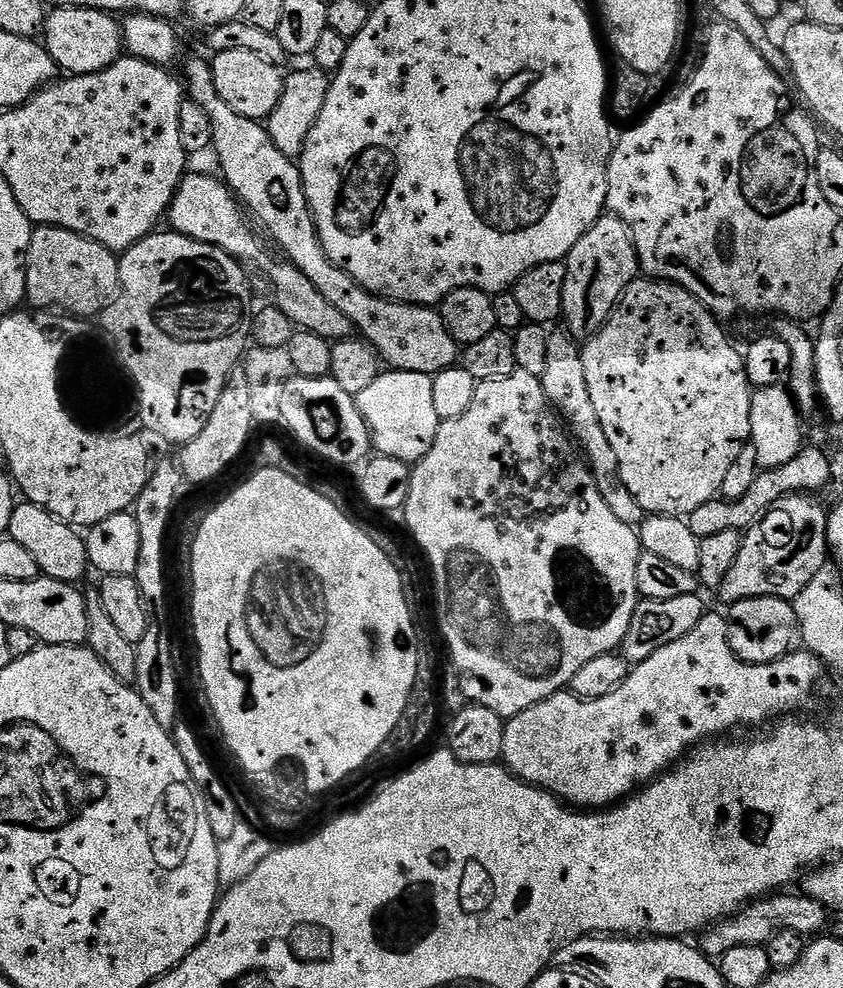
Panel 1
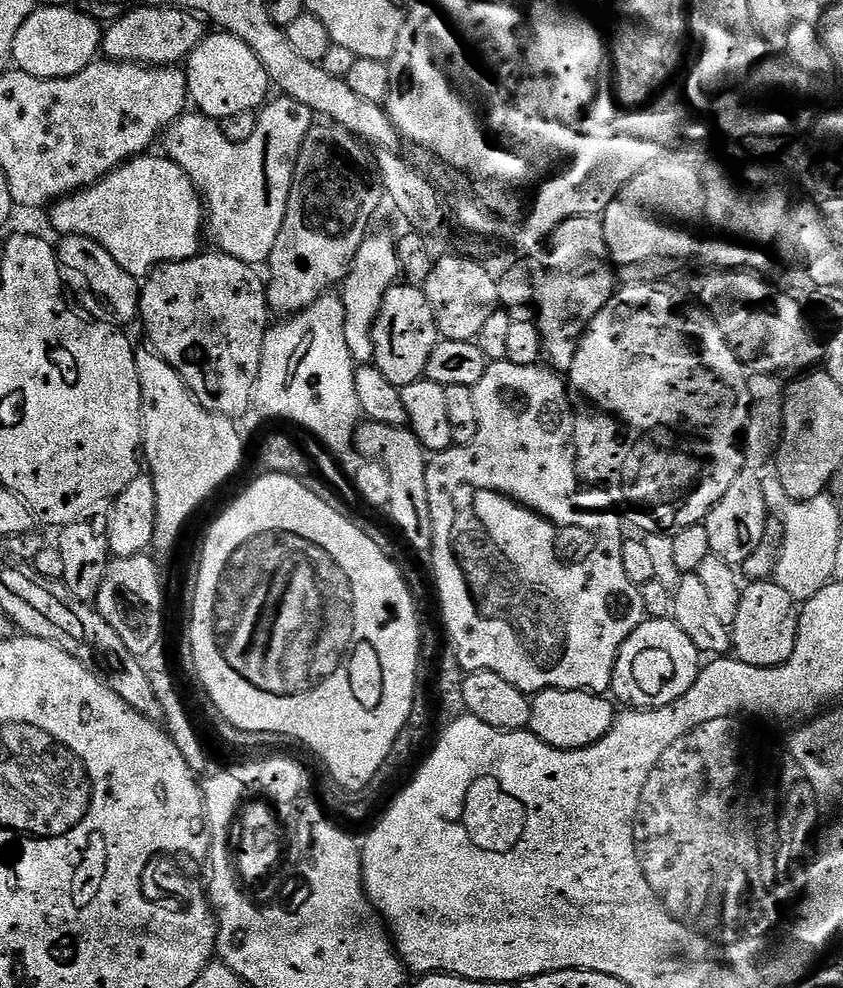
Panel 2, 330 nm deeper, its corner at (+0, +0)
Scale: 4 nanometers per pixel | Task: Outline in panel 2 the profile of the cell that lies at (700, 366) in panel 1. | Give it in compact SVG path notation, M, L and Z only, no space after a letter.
M632 283L636 284L628 284L625 288L624 285L617 287L610 302L606 302L606 306L598 310L598 314L581 338L578 350L574 354L574 362L566 373L566 391L574 409L572 442L576 449L576 471L579 472L581 481L599 486L615 503L617 500L626 516L628 511L633 526L641 528L642 533L675 534L686 527L701 523L710 509L720 501L722 494L730 490L730 482L734 482L734 478L738 478L738 474L745 471L746 453L742 441L748 430L748 414L752 406L748 389L750 376L726 342L722 330L716 325L716 319L703 307L695 303L687 304L674 289L667 288L667 283Z

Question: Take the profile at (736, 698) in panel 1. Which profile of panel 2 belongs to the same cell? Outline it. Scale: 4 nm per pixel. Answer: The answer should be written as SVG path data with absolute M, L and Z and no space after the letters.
M557 688L537 692L531 697L532 713L528 728L539 740L546 742L552 748L560 748L563 752L572 752L575 748L585 748L601 740L612 729L614 723L613 701L604 699L608 698L594 692L575 692Z

